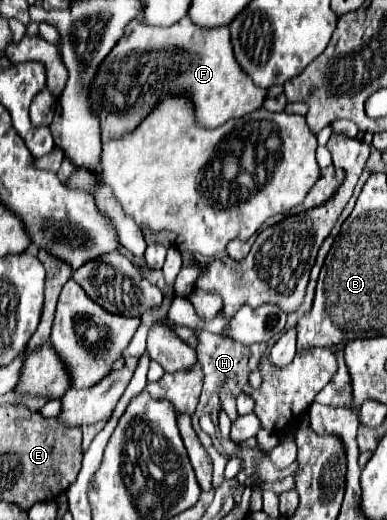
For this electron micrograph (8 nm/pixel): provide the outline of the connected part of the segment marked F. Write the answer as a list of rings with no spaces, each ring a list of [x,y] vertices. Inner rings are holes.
[[[188,16],[168,28],[146,26],[132,20],[124,36],[116,42],[116,48],[112,48],[104,64],[100,64],[88,94],[92,114],[96,114],[102,124],[102,142],[122,138],[136,130],[144,116],[168,96],[188,98],[194,106],[196,124],[202,128],[216,128],[230,118],[240,118],[258,110],[266,98],[266,90],[256,88],[236,64],[228,26],[198,28]],[[168,46],[178,46],[174,60],[168,54],[162,56],[162,50],[168,50]]]

